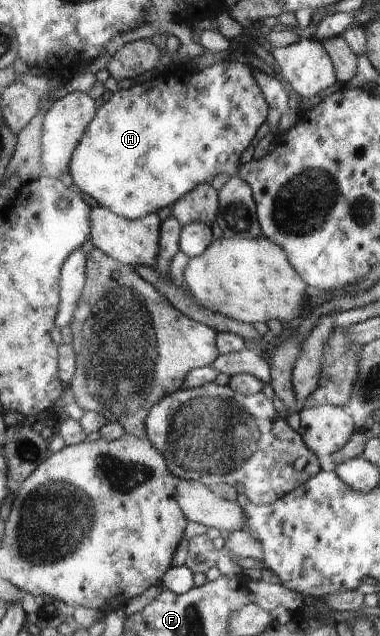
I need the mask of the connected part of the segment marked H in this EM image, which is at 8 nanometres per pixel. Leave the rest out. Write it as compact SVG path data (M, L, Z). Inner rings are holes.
M226 59L222 61L222 63L218 62L215 65L210 65L210 67L204 67L204 69L183 70L182 73L172 75L170 78L157 75L152 80L136 83L134 87L130 87L128 90L120 89L115 93L107 94L102 101L100 109L96 111L94 119L90 121L86 132L82 135L82 139L80 139L74 151L69 174L72 176L74 184L76 184L83 193L90 195L90 197L98 201L100 206L110 208L115 215L122 216L125 219L140 220L151 215L153 212L158 212L159 209L165 207L172 209L175 204L183 197L186 197L189 192L195 190L196 187L209 183L219 174L225 174L229 179L238 174L240 155L242 155L244 149L252 143L254 135L258 133L260 125L266 121L266 115L268 115L266 97L262 95L263 91L260 91L260 89L255 75L252 75L252 71L250 71L250 66L246 67L246 65L244 65L244 60L232 62Z

